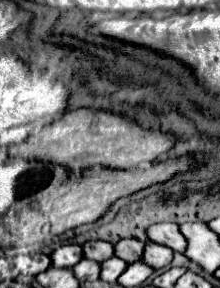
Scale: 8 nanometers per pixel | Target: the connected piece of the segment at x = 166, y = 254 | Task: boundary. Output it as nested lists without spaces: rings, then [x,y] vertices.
[[[146,243],[146,249],[144,249],[144,257],[142,257],[142,261],[144,261],[146,265],[150,265],[152,269],[162,269],[162,267],[170,265],[172,255],[174,255],[174,251],[170,251],[170,249],[164,247],[164,245]]]

